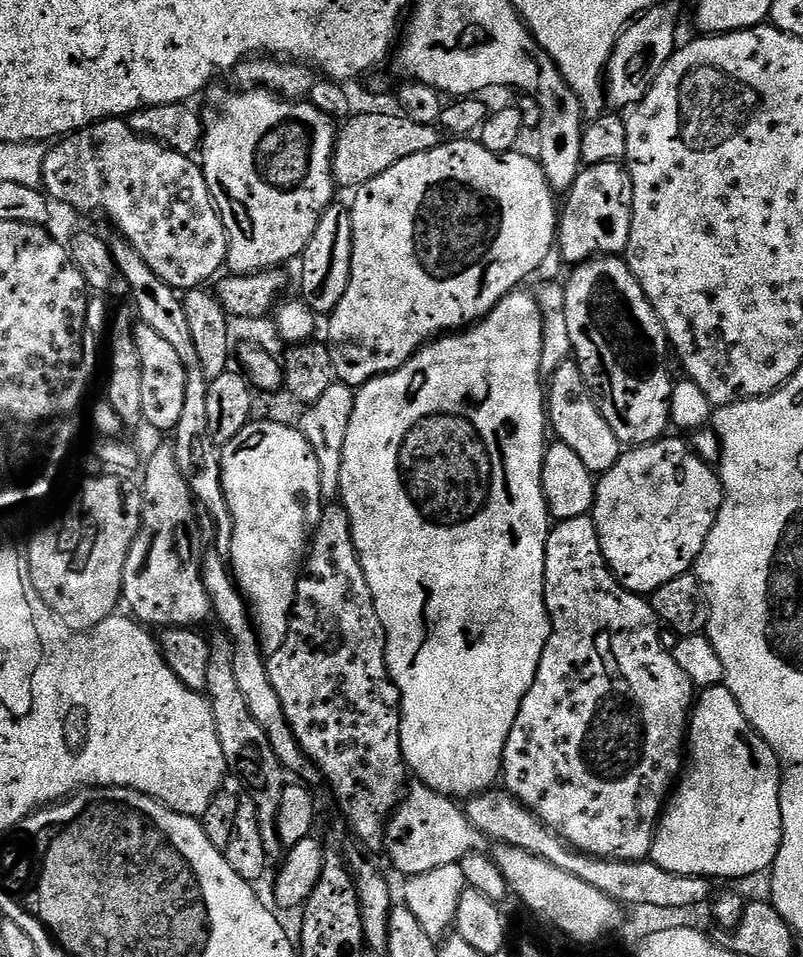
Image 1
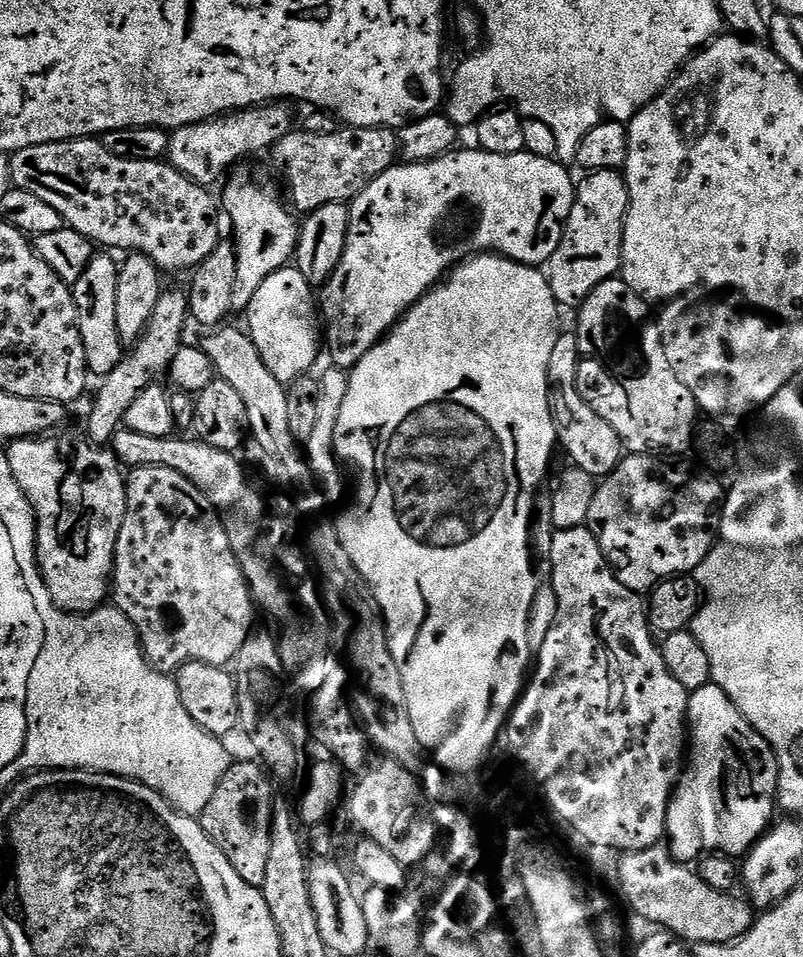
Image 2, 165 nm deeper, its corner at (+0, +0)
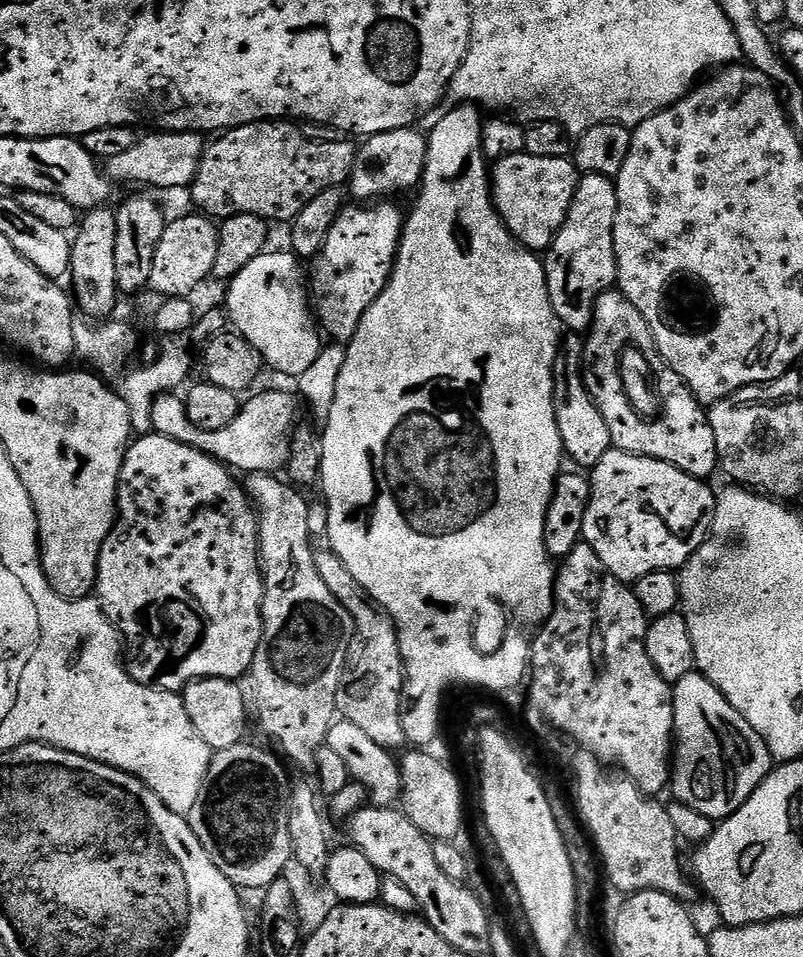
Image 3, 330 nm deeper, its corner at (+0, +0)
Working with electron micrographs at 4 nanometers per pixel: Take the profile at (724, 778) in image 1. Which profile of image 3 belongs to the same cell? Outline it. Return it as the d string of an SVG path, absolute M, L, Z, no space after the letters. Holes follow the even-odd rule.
M694 670L672 690L674 706L674 763L670 792L681 804L706 814L717 822L732 816L758 790L774 767L766 742L730 706L710 681Z

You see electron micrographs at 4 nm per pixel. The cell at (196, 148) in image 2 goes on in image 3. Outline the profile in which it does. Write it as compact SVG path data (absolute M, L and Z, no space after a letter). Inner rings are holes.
M152 130L149 133L149 136L141 135L136 144L130 146L130 150L125 150L123 154L114 154L108 159L106 162L108 179L117 185L136 183L145 184L148 188L187 189L198 174L200 159L204 157L205 137L199 131Z

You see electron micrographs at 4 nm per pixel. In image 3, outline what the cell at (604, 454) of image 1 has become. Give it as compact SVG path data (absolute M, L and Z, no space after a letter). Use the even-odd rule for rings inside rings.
M576 334L565 335L556 350L556 361L552 371L554 378L552 399L556 401L558 434L562 438L565 457L569 461L572 459L577 464L573 464L577 469L591 470L598 462L602 462L602 454L613 448L613 440L610 438L610 426L606 426L606 418L602 418L593 393L584 385L586 376L582 371L583 359L584 340Z

